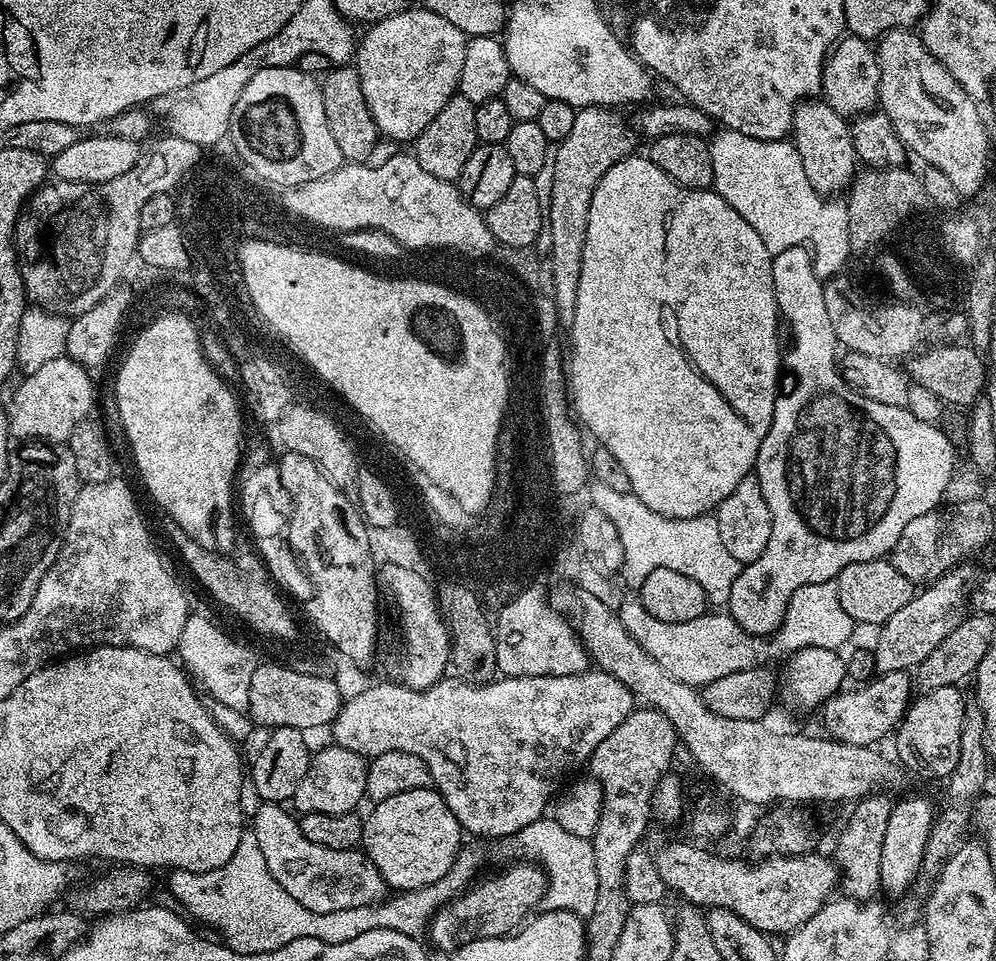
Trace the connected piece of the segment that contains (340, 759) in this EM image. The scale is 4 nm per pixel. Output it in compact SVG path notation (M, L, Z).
M334 742L329 748L320 748L311 753L308 769L302 782L298 782L298 790L294 790L290 801L297 813L303 814L346 814L359 809L360 799L366 796L366 774L368 760L354 754L354 750L346 750Z

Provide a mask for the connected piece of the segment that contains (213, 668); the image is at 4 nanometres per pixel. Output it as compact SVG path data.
M190 614L186 618L186 626L182 626L179 652L179 663L201 689L205 688L209 697L230 706L230 710L247 713L250 702L250 678L254 678L258 657L246 645L239 644L232 636L227 636L214 621Z

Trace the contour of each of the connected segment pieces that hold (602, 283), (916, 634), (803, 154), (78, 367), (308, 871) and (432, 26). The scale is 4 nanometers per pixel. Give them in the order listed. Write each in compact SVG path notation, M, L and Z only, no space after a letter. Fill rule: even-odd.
M633 154L620 160L602 174L602 182L594 188L594 198L590 198L590 214L586 222L586 246L582 250L582 274L578 278L578 306L574 306L574 322L570 329L572 335L572 360L570 356L570 367L566 372L566 379L570 389L570 404L578 417L579 423L586 429L587 435L596 439L595 443L599 447L610 450L614 458L626 469L627 476L630 477L630 486L632 495L636 496L650 510L662 514L666 518L694 518L695 516L709 515L715 508L722 503L727 496L734 491L734 486L742 482L755 469L756 459L758 458L758 446L762 446L762 438L766 438L766 430L770 430L770 422L774 418L774 402L780 390L780 381L782 379L782 347L780 348L780 328L782 329L782 317L780 307L776 304L776 295L774 294L774 274L772 273L773 253L766 250L762 238L758 238L758 233L726 198L722 198L714 190L705 190L702 188L684 188L681 184L675 184L667 174L658 170L654 162L649 160L647 155Z
M972 562L957 564L956 567L942 574L931 584L921 587L901 606L895 614L890 614L886 622L879 625L876 636L876 648L871 649L872 657L876 663L876 672L898 672L901 670L914 670L927 658L944 639L950 630L958 627L965 618L969 598L978 583L976 568Z
M823 98L800 101L794 110L791 143L796 145L798 158L802 158L802 170L810 178L810 186L821 196L828 198L851 185L858 172L858 157L852 141L849 121L838 114Z
M65 354L54 358L54 362L46 362L34 374L24 376L12 401L6 405L9 433L20 442L67 442L74 426L93 415L96 388L91 375L87 367Z
M260 802L257 805L256 813L250 816L250 831L254 838L258 838L258 850L262 850L262 858L266 858L270 874L274 874L278 886L282 886L282 890L286 890L294 902L302 902L306 910L330 914L334 910L350 910L354 906L366 906L385 899L386 885L382 874L378 874L378 866L374 866L374 862L370 862L363 851L356 848L330 850L330 846L318 846L318 842L310 842L310 838L302 834L299 819L283 803Z
M419 6L405 7L403 12L396 12L393 16L387 16L376 21L367 29L368 32L364 37L362 35L358 40L358 47L355 49L354 67L356 73L360 75L362 82L362 94L366 98L366 106L370 110L370 114L376 123L376 131L381 137L389 136L392 140L408 140L415 141L416 137L422 134L422 130L426 130L426 126L430 126L430 122L434 122L434 118L438 115L438 110L442 110L442 106L446 106L446 102L450 102L450 98L457 95L460 87L460 75L462 74L462 58L466 55L466 46L468 40L462 30L458 30L458 26L453 26L450 22L446 22L446 18L442 18L442 14L434 14L428 8Z

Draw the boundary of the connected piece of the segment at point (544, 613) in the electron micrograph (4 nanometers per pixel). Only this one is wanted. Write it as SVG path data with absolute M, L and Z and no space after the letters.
M537 591L528 592L504 612L503 620L500 620L499 632L500 635L495 638L497 666L504 676L573 676L579 672L589 671L590 657L577 629L571 623L553 615L553 611L544 606L543 594Z

